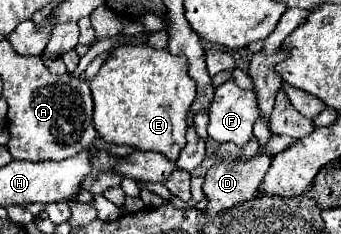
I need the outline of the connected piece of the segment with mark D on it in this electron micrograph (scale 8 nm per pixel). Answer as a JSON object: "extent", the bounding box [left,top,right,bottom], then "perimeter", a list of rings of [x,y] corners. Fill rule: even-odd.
{"extent":[203,154,271,218],"perimeter":[[[259,154],[259,156],[253,156],[251,160],[247,162],[215,162],[207,174],[205,174],[205,182],[203,182],[203,194],[205,198],[209,200],[209,204],[205,206],[203,214],[213,218],[217,216],[219,212],[225,212],[233,206],[239,206],[241,202],[247,202],[255,196],[261,180],[265,178],[267,170],[271,166],[271,156],[267,154]]]}

